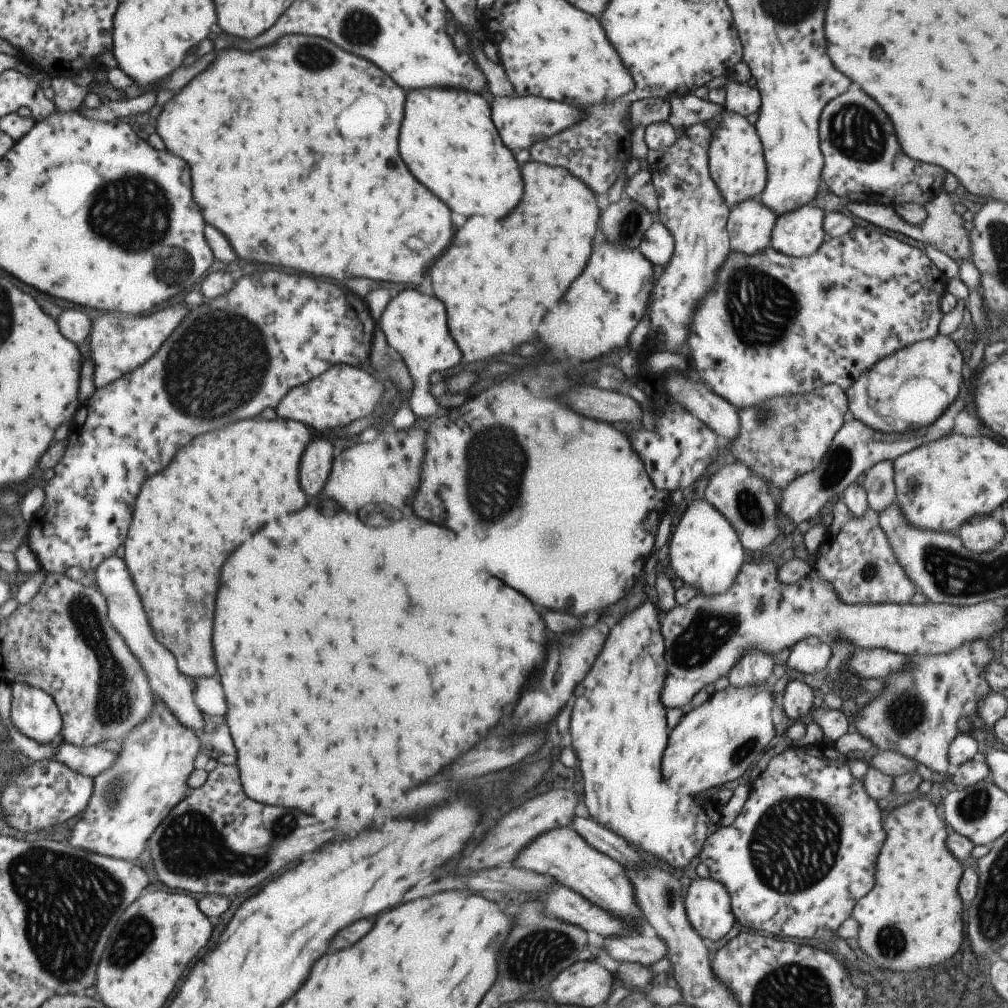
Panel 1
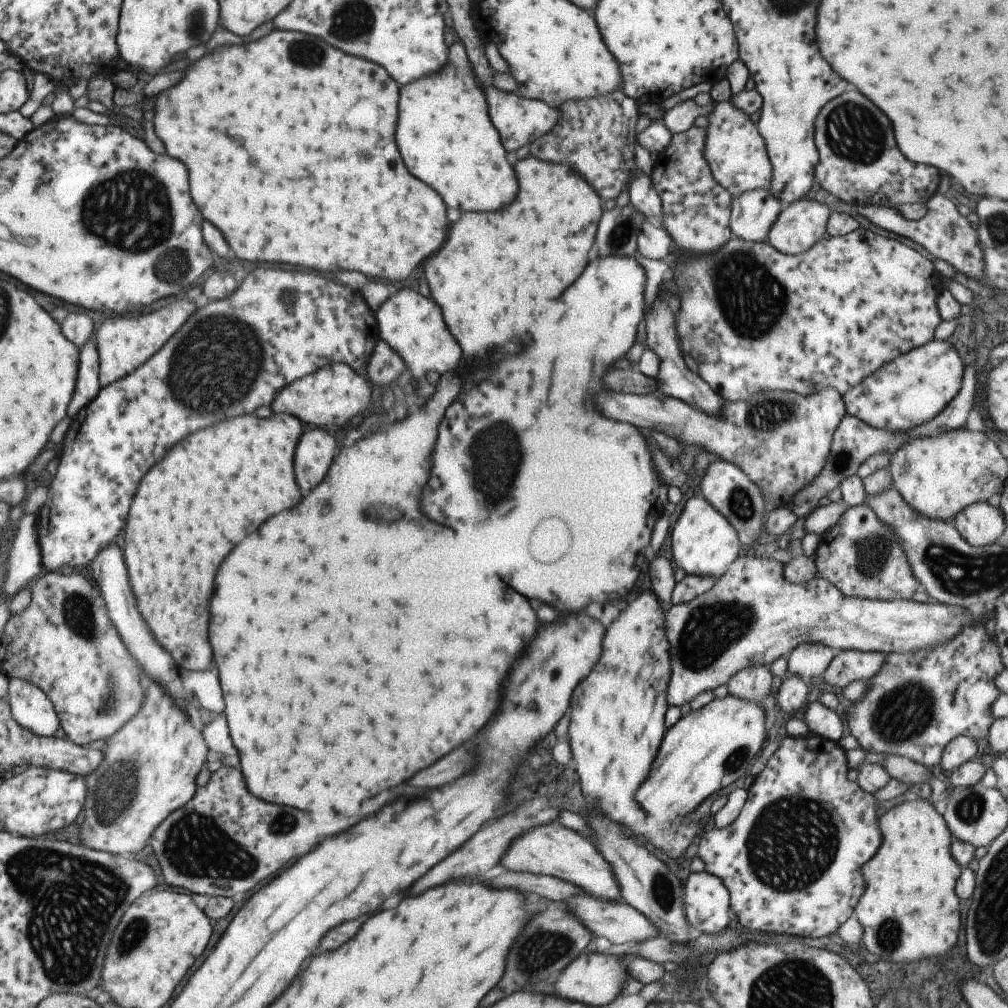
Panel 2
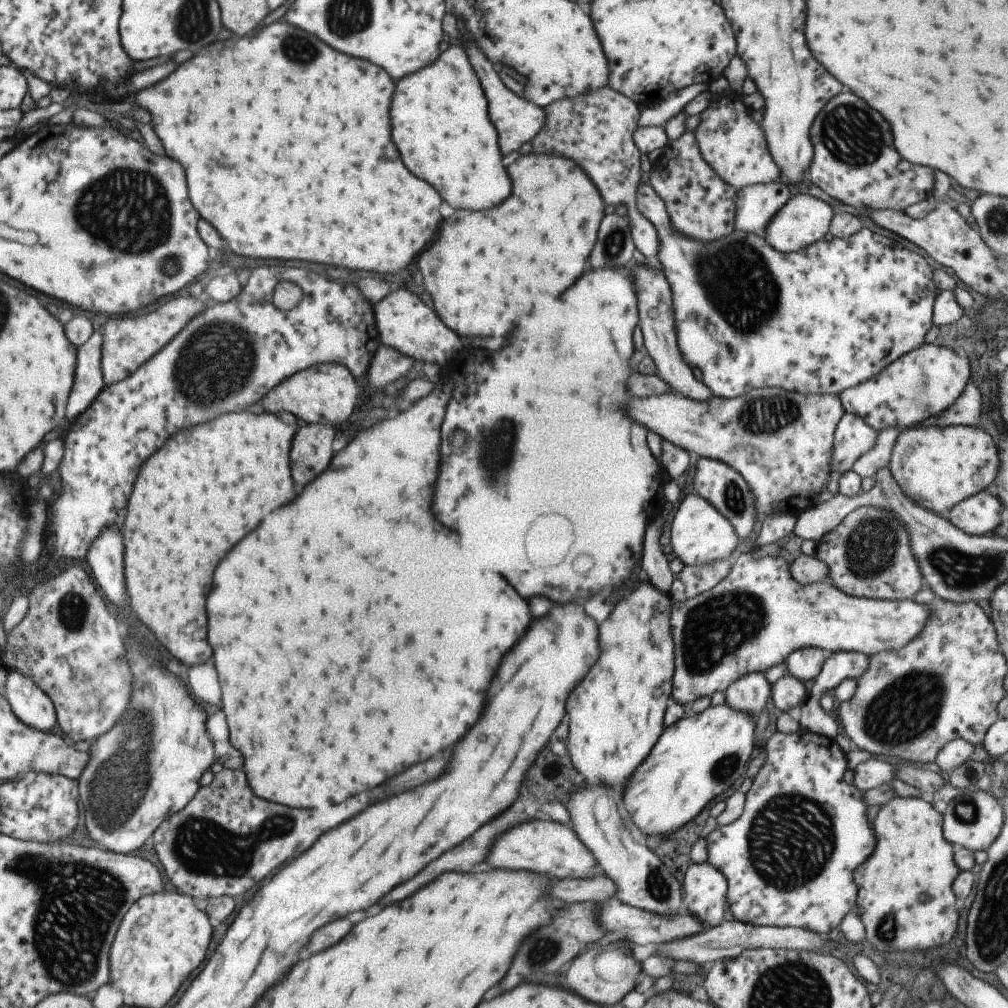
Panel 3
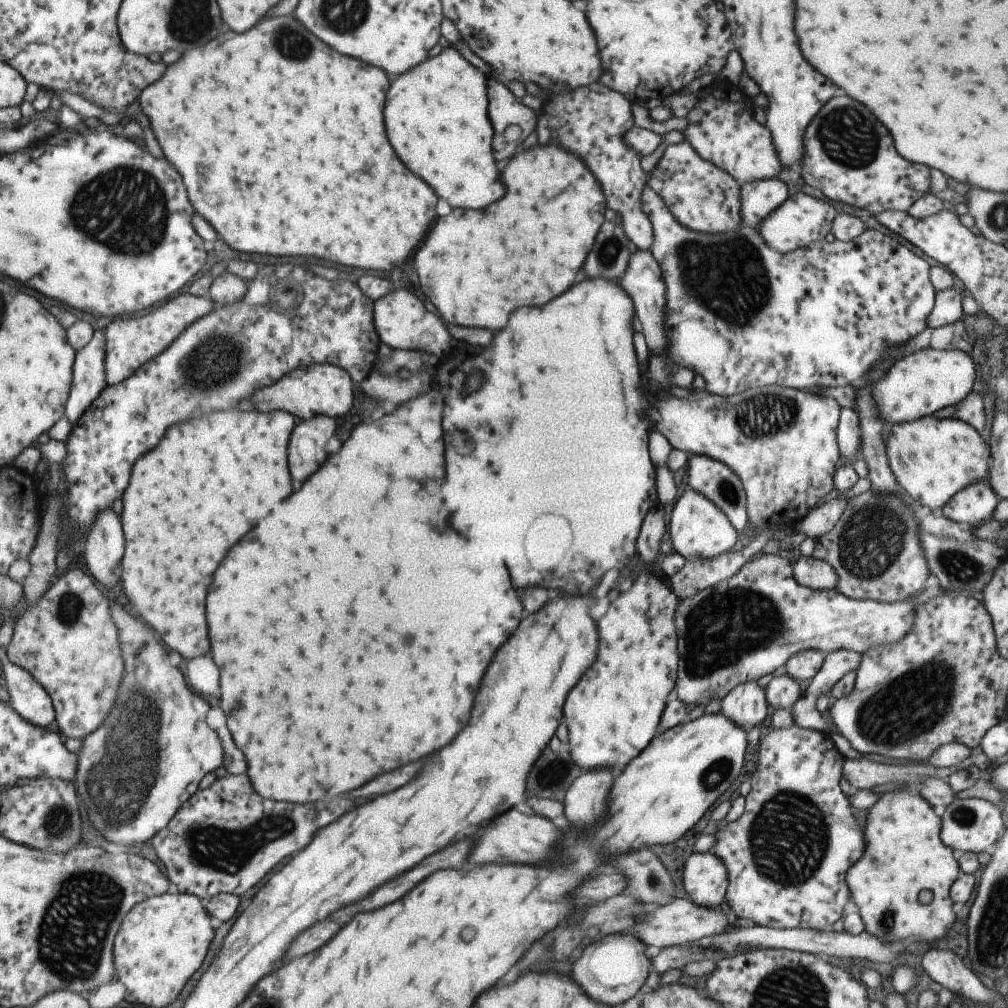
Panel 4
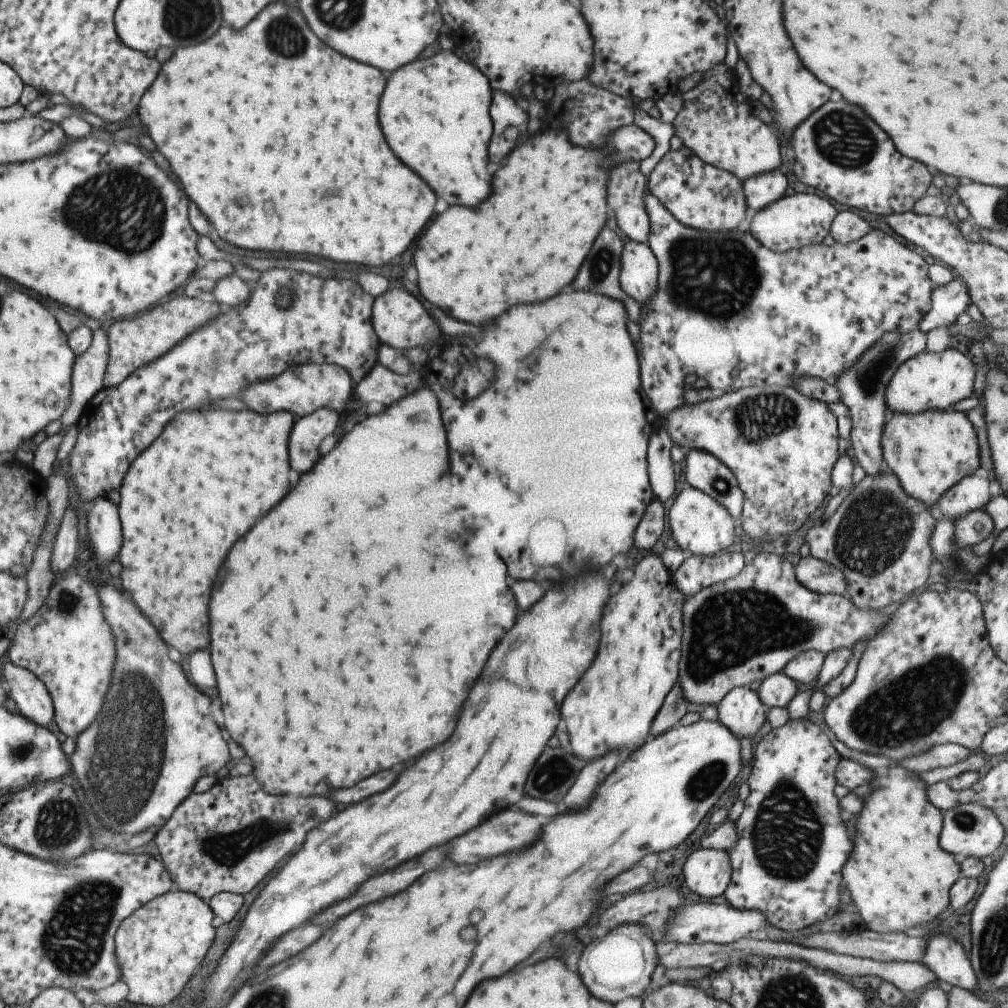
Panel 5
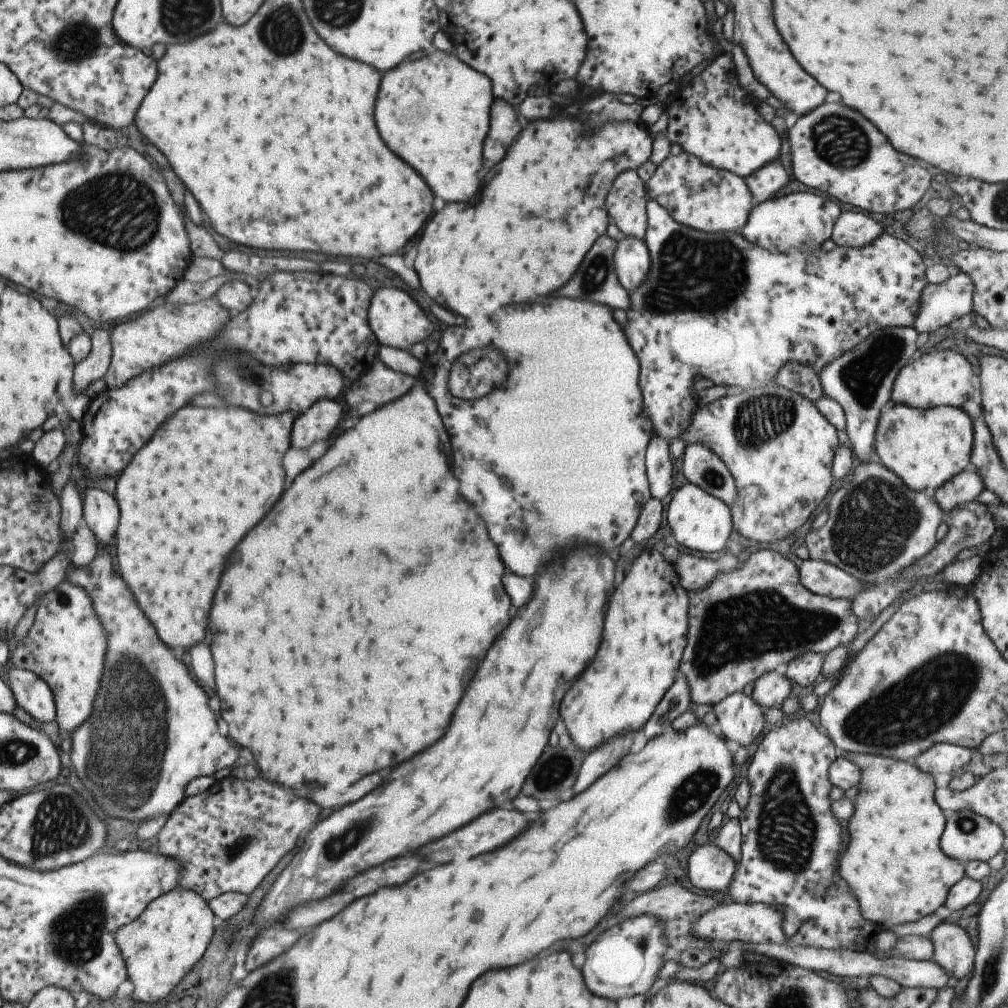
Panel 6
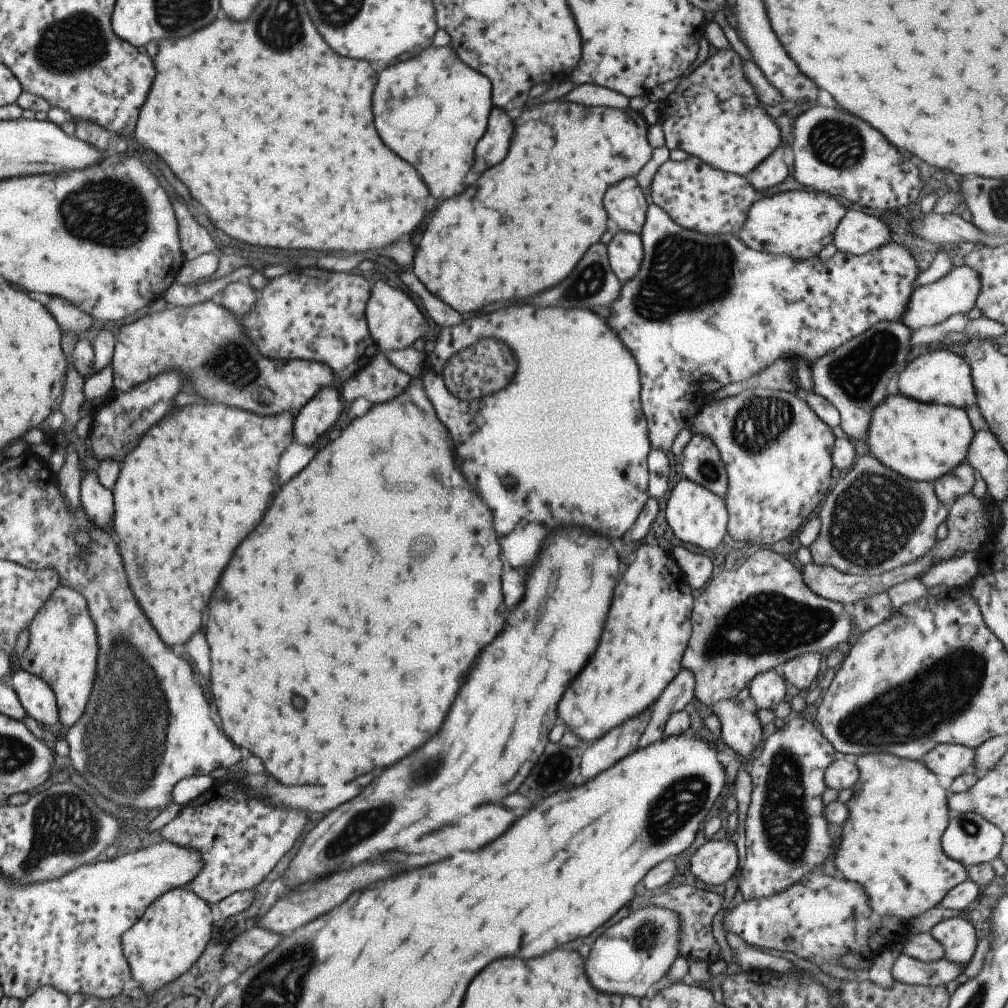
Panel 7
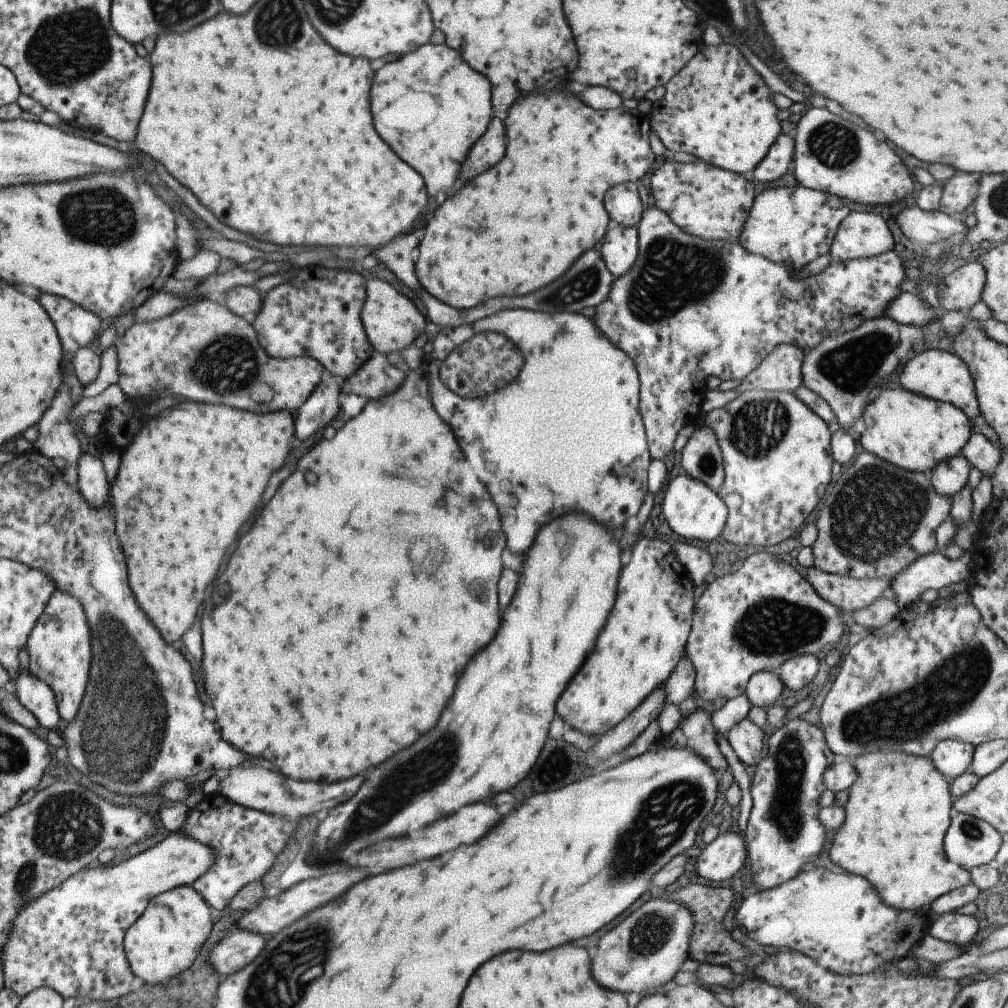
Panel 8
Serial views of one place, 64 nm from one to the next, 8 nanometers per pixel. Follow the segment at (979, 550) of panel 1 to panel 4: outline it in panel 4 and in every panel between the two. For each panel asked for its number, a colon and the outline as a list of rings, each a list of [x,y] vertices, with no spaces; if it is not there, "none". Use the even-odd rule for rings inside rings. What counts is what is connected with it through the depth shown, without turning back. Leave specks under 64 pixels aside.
2: [[[977,502],[973,506],[965,506],[965,510],[951,522],[969,546],[989,546],[997,542],[1007,528],[997,502]]]
3: [[[981,490],[961,500],[949,512],[945,512],[945,518],[951,524],[975,538],[991,536],[991,532],[999,526],[999,520],[1003,520],[1003,516],[1003,504],[995,498],[991,490]]]
4: [[[981,480],[965,486],[965,490],[957,492],[957,496],[949,498],[947,506],[943,506],[941,512],[943,512],[943,518],[955,524],[967,526],[967,530],[971,530],[975,524],[993,518],[997,502],[999,498],[991,490],[989,482]]]

